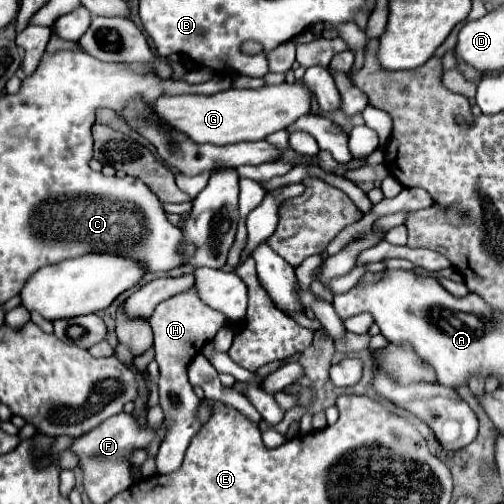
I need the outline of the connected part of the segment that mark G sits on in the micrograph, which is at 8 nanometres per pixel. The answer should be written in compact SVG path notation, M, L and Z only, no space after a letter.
M280 83L264 85L258 89L226 89L216 95L162 95L154 103L158 117L186 133L192 141L212 143L212 145L230 145L240 141L260 141L274 131L288 129L298 117L310 113L310 101L314 93L302 83Z

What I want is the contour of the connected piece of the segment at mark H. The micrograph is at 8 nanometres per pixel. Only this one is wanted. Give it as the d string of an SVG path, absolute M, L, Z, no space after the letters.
M184 291L162 301L155 308L149 323L154 337L155 360L160 365L160 407L164 411L164 421L166 421L166 437L162 439L156 465L158 465L158 473L166 475L182 465L190 439L202 427L202 423L196 419L200 399L192 391L192 385L186 375L186 367L190 359L196 357L210 339L214 339L218 329L226 325L226 317L204 305L198 299L196 291Z

